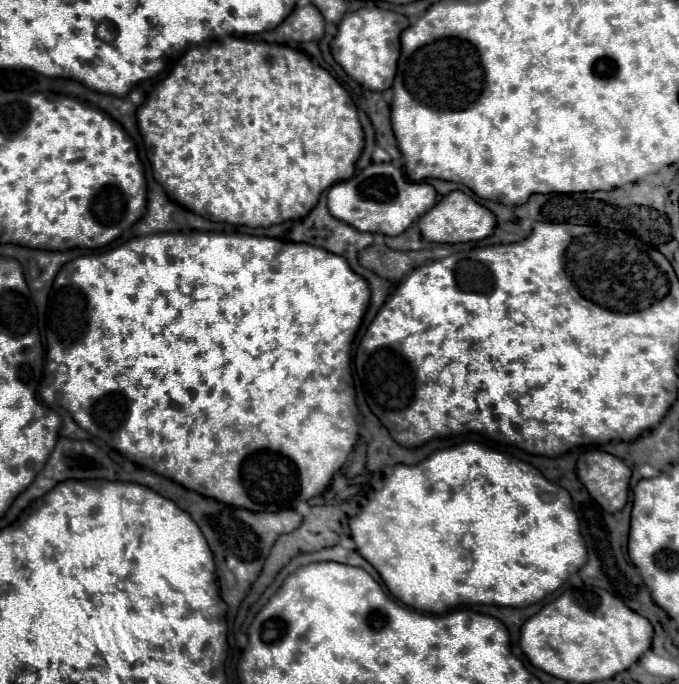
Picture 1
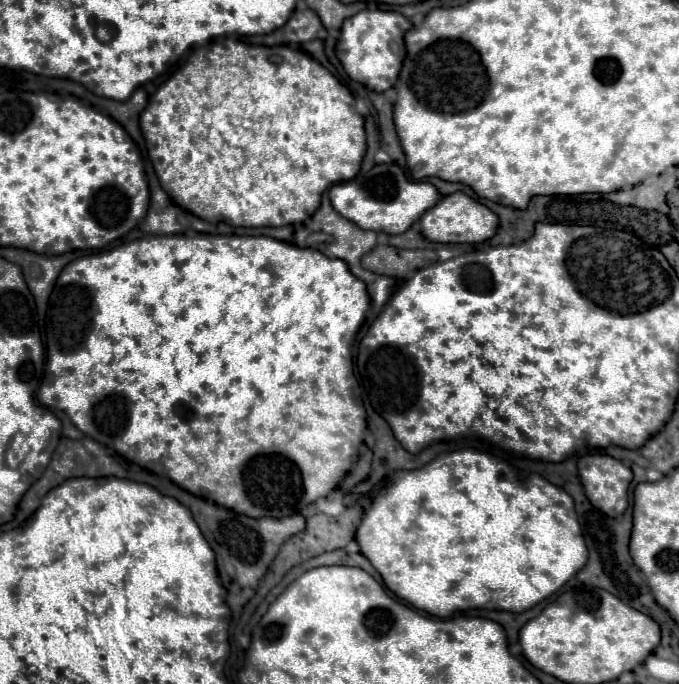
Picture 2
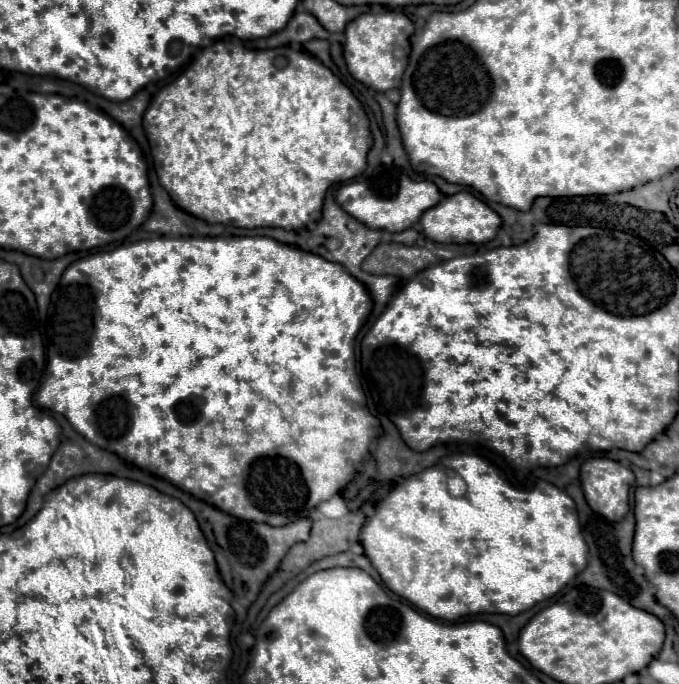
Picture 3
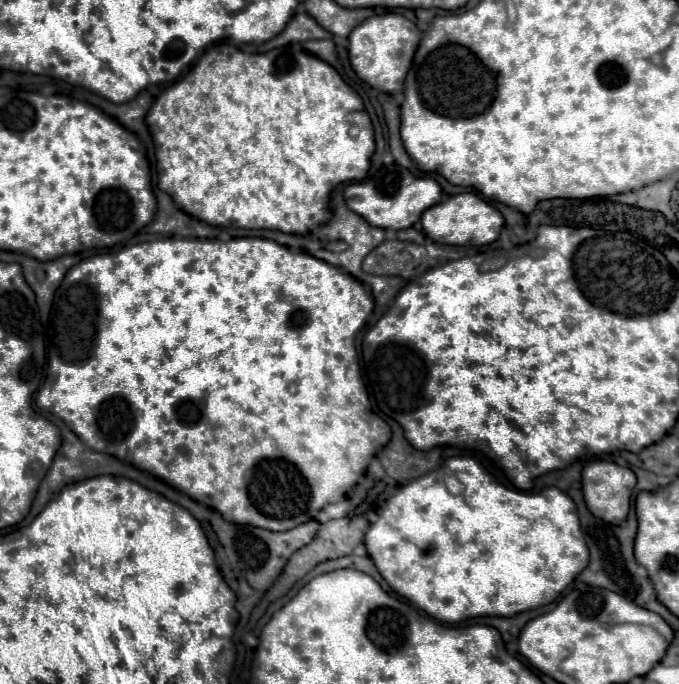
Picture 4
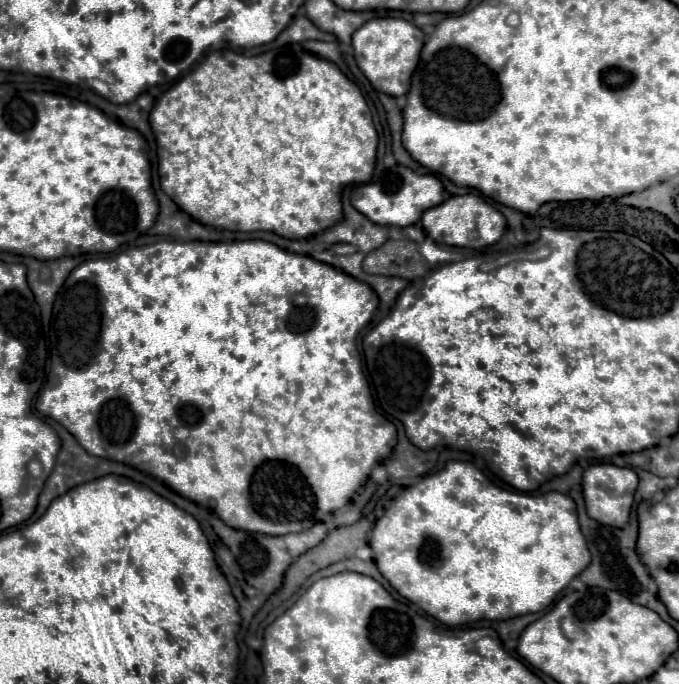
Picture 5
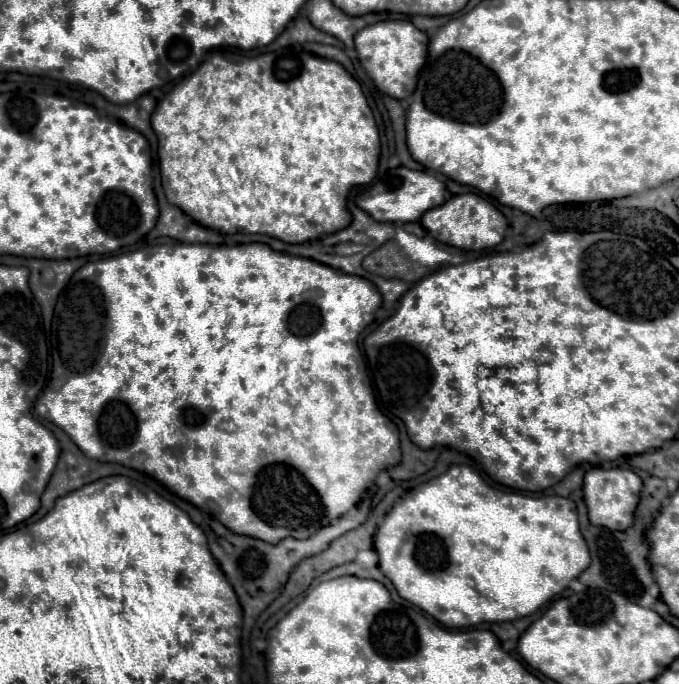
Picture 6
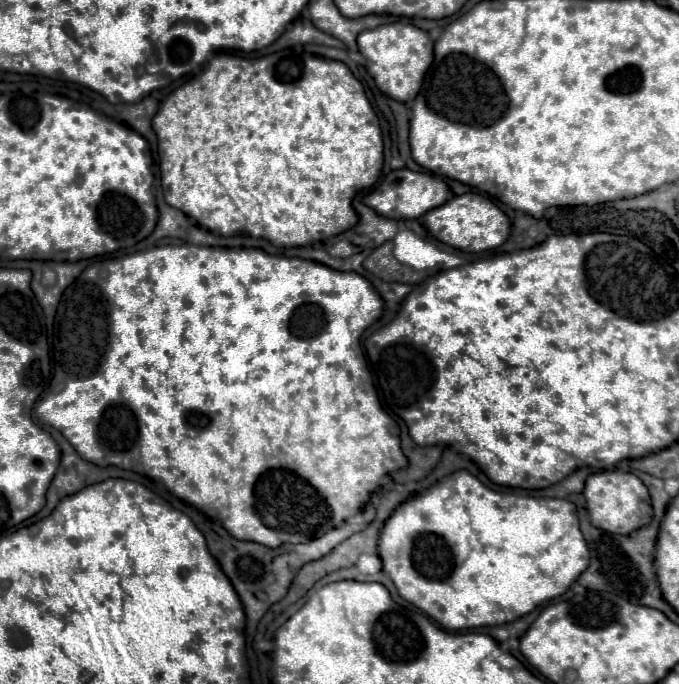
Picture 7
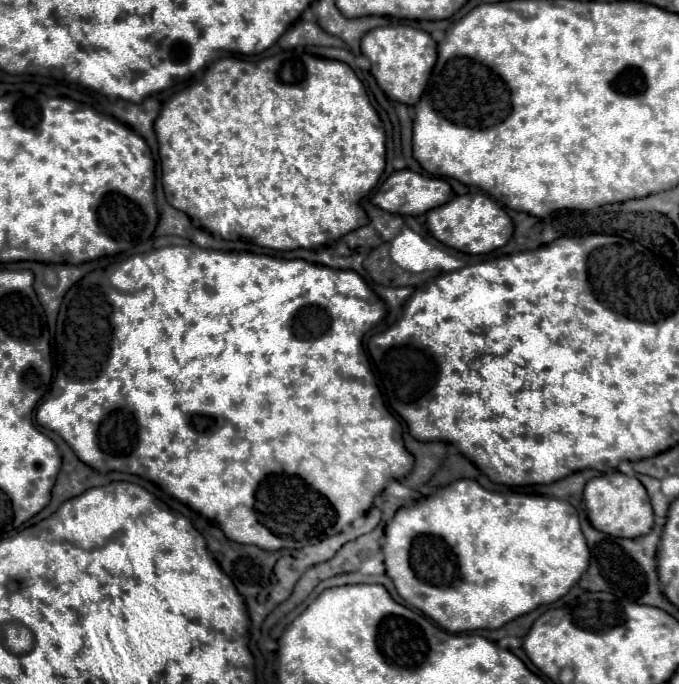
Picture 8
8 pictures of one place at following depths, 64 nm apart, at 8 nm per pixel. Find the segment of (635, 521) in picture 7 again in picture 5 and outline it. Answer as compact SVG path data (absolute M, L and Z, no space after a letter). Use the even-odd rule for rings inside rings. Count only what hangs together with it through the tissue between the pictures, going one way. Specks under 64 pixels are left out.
M592 464L592 466L588 466L584 470L584 478L582 478L582 494L586 500L588 516L602 522L602 524L622 528L628 522L636 486L638 486L638 476L632 468L620 468L614 464Z

